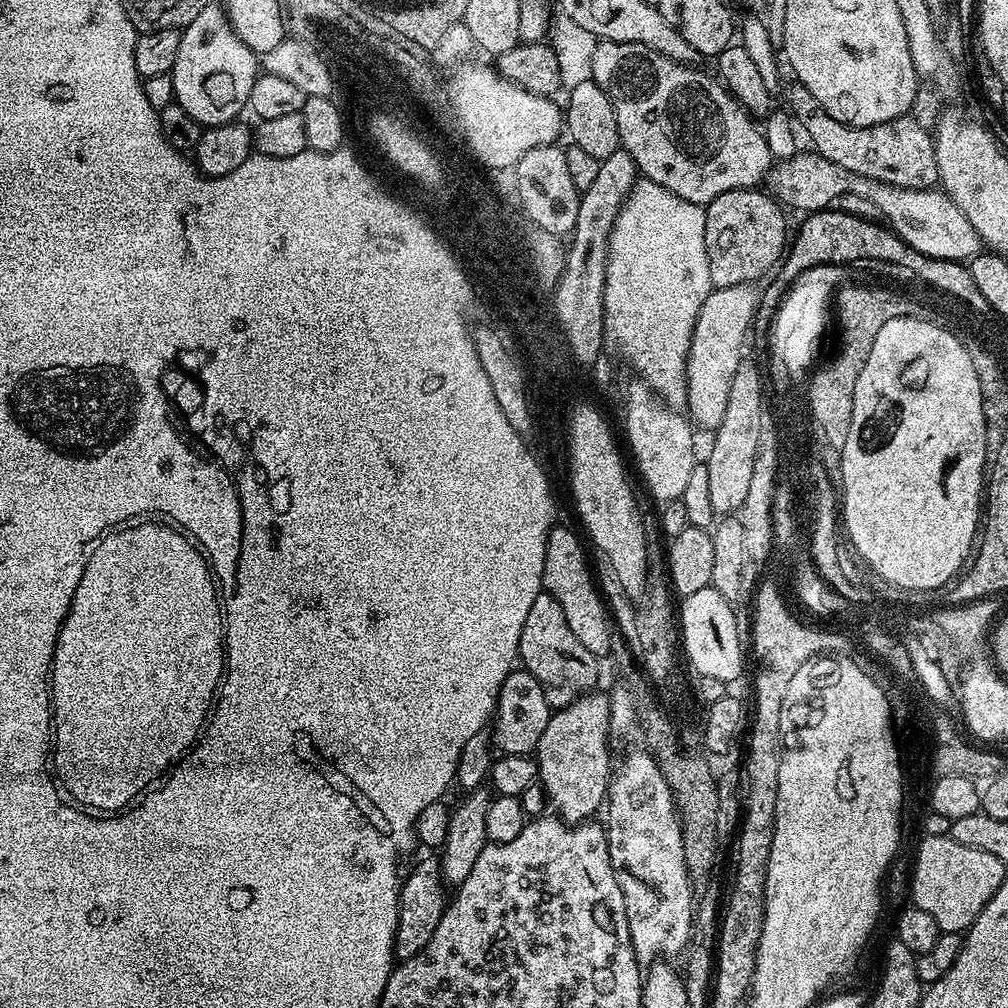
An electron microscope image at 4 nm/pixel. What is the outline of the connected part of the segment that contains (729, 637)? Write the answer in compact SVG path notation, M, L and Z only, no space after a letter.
M709 586L698 590L698 594L683 597L681 604L684 605L678 608L678 632L682 637L682 652L684 644L684 652L692 663L691 671L697 676L718 678L725 682L738 679L744 672L745 645L738 636L733 601Z

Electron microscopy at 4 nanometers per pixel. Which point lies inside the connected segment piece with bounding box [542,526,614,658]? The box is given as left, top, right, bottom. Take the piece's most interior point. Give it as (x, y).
(566, 576)

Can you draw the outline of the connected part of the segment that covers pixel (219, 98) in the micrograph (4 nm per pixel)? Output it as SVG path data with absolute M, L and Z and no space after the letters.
M210 2L202 14L198 14L198 18L194 18L194 22L187 24L180 32L178 59L174 62L170 75L174 82L175 103L180 104L182 110L186 110L186 114L190 114L190 118L202 126L213 128L219 124L233 123L239 117L236 115L248 108L250 90L258 75L258 56L241 40L227 11L221 5L219 8L216 2Z

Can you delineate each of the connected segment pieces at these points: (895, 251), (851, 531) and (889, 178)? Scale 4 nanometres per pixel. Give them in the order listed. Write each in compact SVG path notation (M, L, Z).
M821 210L805 215L801 220L804 221L801 222L800 229L797 232L795 229L774 275L767 281L767 283L769 282L768 285L763 285L760 293L760 305L756 307L756 316L752 319L750 329L754 340L756 336L756 340L760 344L767 345L769 343L777 309L780 307L781 300L787 295L789 288L800 276L802 268L821 260L852 259L852 255L870 255L872 259L906 266L907 269L928 277L928 280L940 285L941 288L946 288L971 301L979 312L986 311L988 305L986 298L982 298L978 286L974 286L974 278L970 278L970 270L961 261L930 258L926 254L914 250L902 237L897 236L891 227L874 220L858 218L854 214L846 214L839 210Z
M890 318L890 322L886 322L886 326L878 330L874 346L870 346L870 358L866 358L866 366L862 366L862 374L858 374L858 383L854 385L854 414L850 414L850 434L846 434L846 442L838 449L842 528L845 533L848 531L848 540L856 547L857 554L861 556L859 559L894 587L905 588L912 593L931 593L943 588L965 567L973 551L974 541L982 524L982 497L986 492L986 465L989 460L982 386L978 382L978 370L974 370L974 363L964 358L959 344L951 336L944 335L939 328L916 323L915 318Z
M792 82L788 88L788 104L795 123L816 147L813 148L815 155L826 158L831 164L878 182L893 184L896 188L931 188L939 181L933 133L918 126L911 114L882 122L878 126L855 128L838 122L838 118L830 118L830 114L822 110L818 98L814 98L814 94L810 94L810 90L798 82Z

